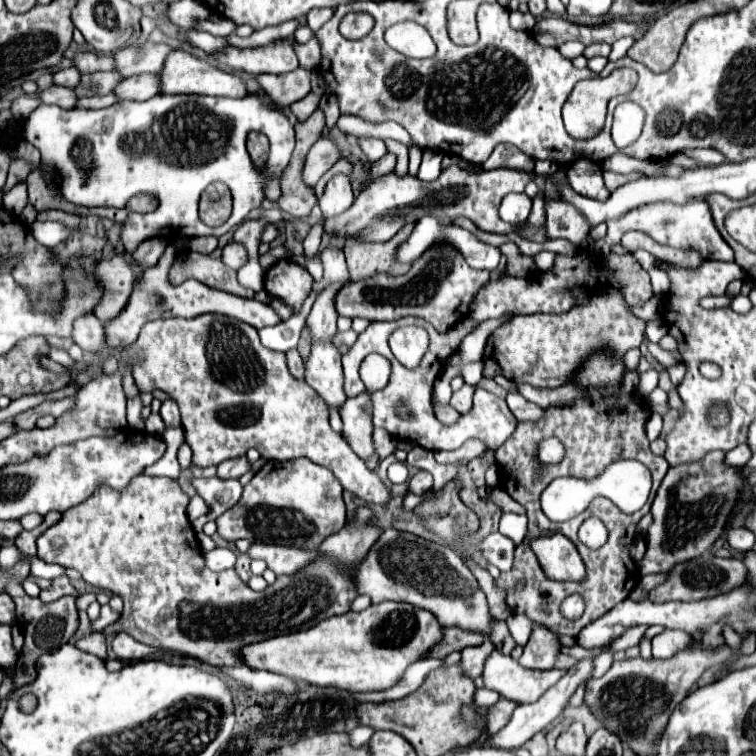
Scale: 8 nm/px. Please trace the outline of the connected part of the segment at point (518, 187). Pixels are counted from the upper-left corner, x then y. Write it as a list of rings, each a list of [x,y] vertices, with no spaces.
[[[458,165],[444,169],[436,181],[422,183],[416,177],[396,177],[382,175],[374,179],[354,201],[354,205],[338,215],[326,219],[324,229],[342,237],[358,237],[360,241],[390,241],[406,223],[416,223],[424,215],[434,215],[436,219],[458,215],[468,217],[480,231],[490,233],[510,233],[512,225],[504,223],[498,215],[500,201],[508,193],[522,193],[524,187],[534,179],[534,173],[518,169],[494,169],[482,173],[468,173]]]

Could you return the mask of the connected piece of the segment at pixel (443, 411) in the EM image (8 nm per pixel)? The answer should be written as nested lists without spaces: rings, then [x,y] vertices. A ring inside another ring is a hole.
[[[448,405],[448,407],[436,407],[436,417],[438,417],[442,423],[452,425],[454,421],[458,421],[460,413],[458,413],[458,411],[454,411],[454,409]]]

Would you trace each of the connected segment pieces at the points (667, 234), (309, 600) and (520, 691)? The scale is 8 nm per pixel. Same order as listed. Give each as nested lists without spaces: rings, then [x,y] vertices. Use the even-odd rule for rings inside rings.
[[[700,199],[688,201],[686,205],[678,205],[678,203],[670,203],[670,201],[642,205],[638,209],[632,209],[630,213],[622,215],[618,221],[606,221],[606,225],[608,225],[608,235],[604,239],[596,241],[596,245],[594,245],[594,253],[600,257],[606,257],[610,253],[610,245],[618,243],[626,231],[642,231],[662,245],[682,247],[682,249],[686,249],[686,247],[698,249],[704,259],[734,261],[734,251],[728,247],[728,243],[722,239],[722,235],[718,233],[716,225],[714,225],[710,205]]]
[[[138,475],[124,491],[100,487],[90,499],[68,509],[56,525],[38,537],[38,557],[46,563],[58,563],[62,567],[76,569],[86,583],[118,593],[124,601],[124,613],[116,621],[116,627],[118,631],[132,635],[136,641],[148,647],[186,653],[220,667],[242,667],[246,665],[240,659],[242,647],[296,633],[314,627],[322,619],[348,613],[356,591],[348,573],[342,573],[348,569],[340,567],[352,567],[362,561],[362,557],[366,557],[368,549],[382,533],[378,525],[346,525],[322,541],[322,561],[316,561],[292,577],[278,577],[274,585],[266,587],[262,593],[256,593],[240,581],[234,569],[224,573],[206,569],[204,553],[186,517],[188,499],[190,497],[178,487],[178,481],[170,477]]]
[[[494,651],[484,665],[482,677],[488,689],[498,691],[502,697],[518,705],[528,705],[538,701],[538,697],[542,697],[542,693],[546,693],[546,689],[556,685],[564,675],[566,675],[564,669],[550,669],[550,671],[526,669],[510,655]]]

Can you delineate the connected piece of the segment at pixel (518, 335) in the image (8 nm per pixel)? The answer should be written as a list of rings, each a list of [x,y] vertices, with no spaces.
[[[602,289],[586,305],[576,305],[566,313],[534,313],[534,315],[518,315],[510,321],[502,323],[498,331],[488,337],[488,345],[484,351],[484,375],[494,377],[502,373],[506,379],[516,379],[516,383],[528,383],[532,387],[560,387],[566,383],[566,377],[578,369],[578,365],[594,353],[596,349],[610,349],[616,355],[624,355],[632,347],[640,347],[644,339],[646,321],[638,319],[630,309],[626,299],[614,289]]]

